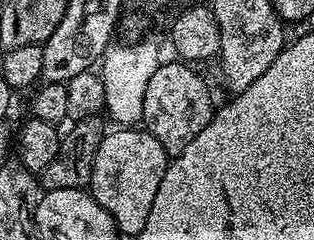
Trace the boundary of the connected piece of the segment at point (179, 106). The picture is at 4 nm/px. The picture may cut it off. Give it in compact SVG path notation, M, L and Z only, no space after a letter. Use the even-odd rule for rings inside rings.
M182 60L164 61L153 72L149 85L145 87L145 108L142 125L165 148L168 156L181 153L197 137L197 132L209 124L215 115L217 102L211 99L207 82L198 74L194 65Z

